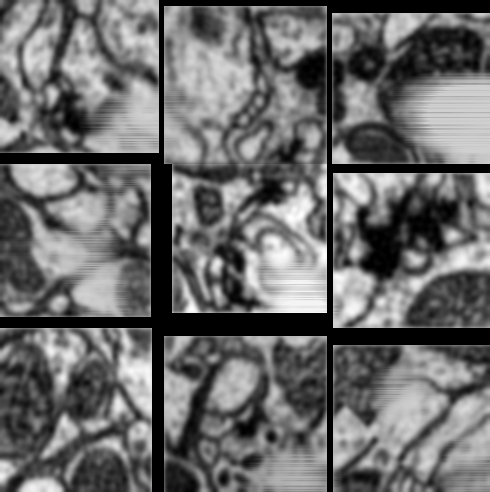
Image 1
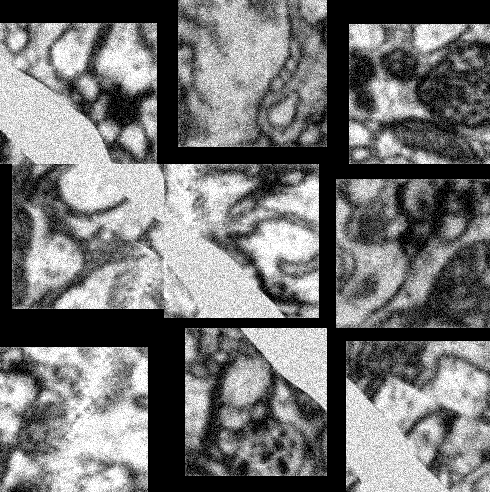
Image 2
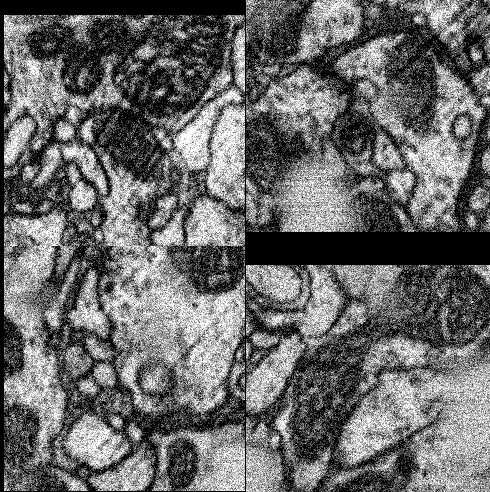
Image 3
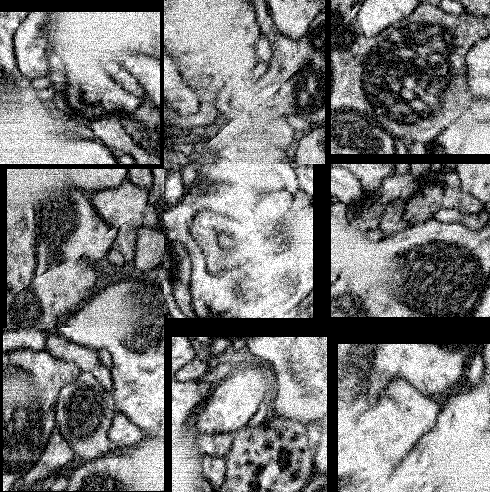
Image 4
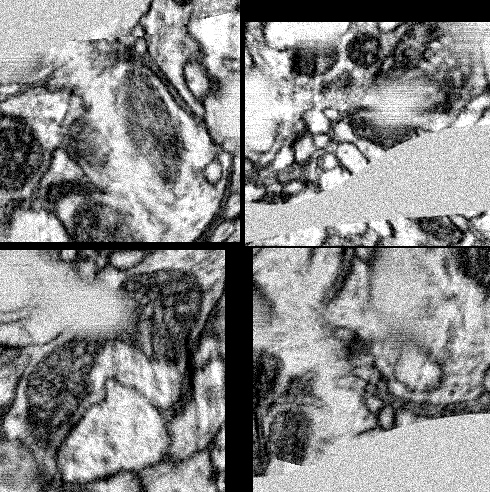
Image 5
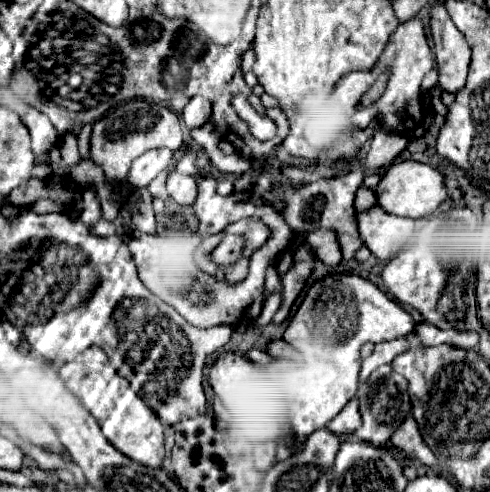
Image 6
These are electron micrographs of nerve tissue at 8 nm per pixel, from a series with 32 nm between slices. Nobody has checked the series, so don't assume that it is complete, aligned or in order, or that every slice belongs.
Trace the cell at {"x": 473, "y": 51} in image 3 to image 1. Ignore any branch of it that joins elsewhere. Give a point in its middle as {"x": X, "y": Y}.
{"x": 216, "y": 268}

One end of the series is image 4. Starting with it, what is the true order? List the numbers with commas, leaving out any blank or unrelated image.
4, 6, 1, 2, 5, 3

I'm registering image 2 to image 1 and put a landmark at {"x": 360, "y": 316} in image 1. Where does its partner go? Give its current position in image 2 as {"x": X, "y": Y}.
{"x": 394, "y": 293}

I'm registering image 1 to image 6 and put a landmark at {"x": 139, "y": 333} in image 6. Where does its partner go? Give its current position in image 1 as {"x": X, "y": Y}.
{"x": 364, "y": 368}

